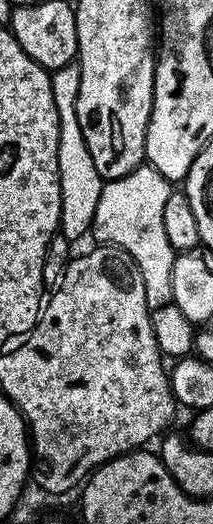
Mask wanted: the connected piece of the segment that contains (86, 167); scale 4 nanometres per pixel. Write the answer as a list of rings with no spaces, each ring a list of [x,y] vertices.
[[[77,63],[53,69],[50,81],[60,118],[60,138],[58,139],[58,173],[60,174],[60,190],[62,191],[60,232],[71,242],[78,242],[85,232],[87,235],[94,227],[96,202],[100,202],[104,182],[100,178],[100,174],[96,174],[92,154],[88,154],[88,146],[84,142],[84,134],[80,130],[80,122],[76,118],[76,94],[80,90],[80,70]]]

